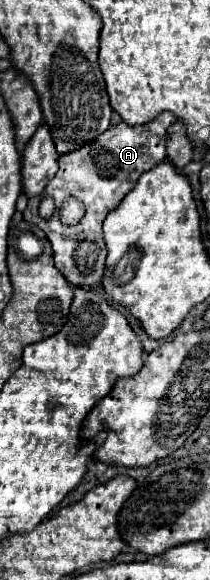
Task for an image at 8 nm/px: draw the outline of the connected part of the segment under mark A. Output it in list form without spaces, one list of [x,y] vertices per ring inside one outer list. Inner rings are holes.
[[[165,111],[157,119],[153,119],[153,123],[145,123],[137,127],[119,123],[117,127],[109,127],[105,133],[101,133],[101,137],[97,137],[95,143],[83,145],[77,151],[61,155],[59,171],[49,181],[45,191],[29,199],[23,217],[25,221],[35,223],[45,231],[53,247],[55,267],[65,275],[65,279],[73,287],[93,287],[103,277],[105,257],[107,257],[107,247],[103,243],[103,231],[101,231],[103,219],[107,217],[109,211],[113,211],[123,201],[123,197],[135,187],[135,183],[145,171],[153,169],[157,163],[165,159],[165,131],[173,121],[175,115]],[[43,197],[51,197],[55,201],[55,213],[49,219],[43,219],[39,215],[39,203],[43,201]],[[67,197],[77,197],[85,205],[83,219],[73,227],[63,225],[57,215],[59,205]]]

